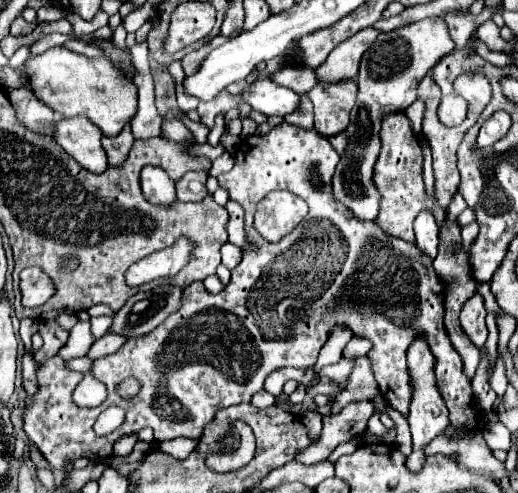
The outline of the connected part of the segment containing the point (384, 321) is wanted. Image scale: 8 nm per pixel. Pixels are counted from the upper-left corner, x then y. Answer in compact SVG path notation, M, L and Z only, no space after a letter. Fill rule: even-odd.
M287 122L271 128L267 134L261 136L247 136L241 140L235 152L235 166L231 172L221 174L219 186L229 190L229 198L239 202L245 210L245 234L253 248L243 250L243 260L237 268L231 270L229 286L211 296L203 288L203 284L191 284L183 290L181 308L173 312L165 322L161 322L149 336L141 336L141 340L127 340L115 354L109 354L97 360L91 368L91 376L105 382L109 396L99 408L79 408L71 394L75 386L83 380L83 372L65 370L63 360L59 356L49 358L45 364L37 368L37 392L27 396L25 410L23 410L23 428L29 440L41 450L53 470L63 472L67 460L89 458L97 460L111 456L113 442L125 434L135 434L141 428L149 426L155 432L155 440L171 440L177 436L185 436L191 440L199 440L205 424L213 420L215 412L227 406L235 406L241 402L249 402L255 392L263 388L265 378L279 368L293 366L293 368L313 368L317 362L317 354L329 338L329 332L335 326L347 326L353 330L355 336L371 340L373 348L367 354L371 360L371 368L375 380L379 384L381 396L385 402L401 412L405 418L409 416L409 406L413 398L413 384L407 372L405 352L413 340L415 332L423 332L427 342L431 344L431 352L435 356L435 378L437 388L449 408L451 426L461 428L469 434L483 432L487 422L483 420L481 410L473 402L473 388L471 380L463 372L463 360L449 342L443 316L445 316L445 280L437 276L435 268L431 266L431 258L419 250L413 242L403 242L385 234L375 222L363 222L353 216L341 204L335 204L331 196L331 176L333 168L337 166L339 154L329 144L329 140L315 130L301 130ZM313 174L321 176L321 188L315 186ZM273 190L289 190L301 196L309 204L309 214L305 220L281 238L277 244L269 244L263 240L253 228L253 214L257 200ZM241 326L249 334L241 334ZM135 378L141 388L139 394L133 398L121 398L117 388L123 380ZM109 406L119 406L125 410L125 422L107 436L95 436L93 422L95 418Z

